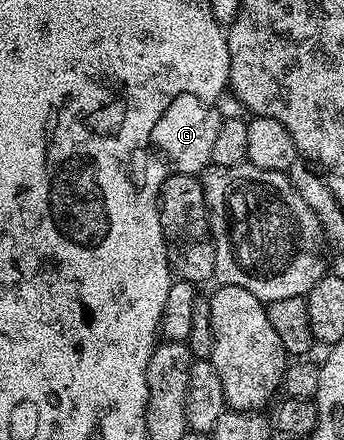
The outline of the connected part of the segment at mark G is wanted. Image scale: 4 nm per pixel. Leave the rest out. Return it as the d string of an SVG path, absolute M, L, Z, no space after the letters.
M182 92L166 107L160 122L156 122L150 135L153 147L169 161L173 171L198 176L211 167L212 150L216 146L216 138L223 122L221 114L212 108L214 107L193 92Z

